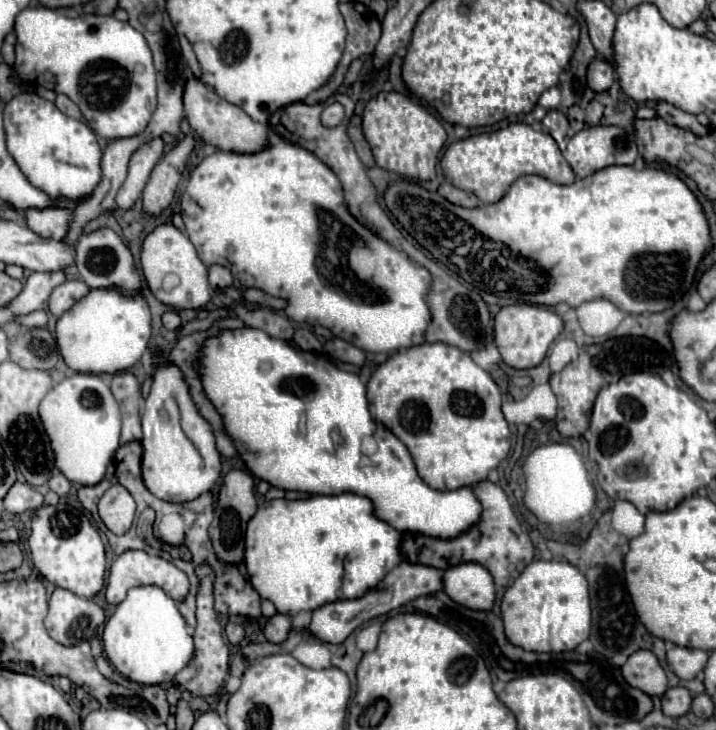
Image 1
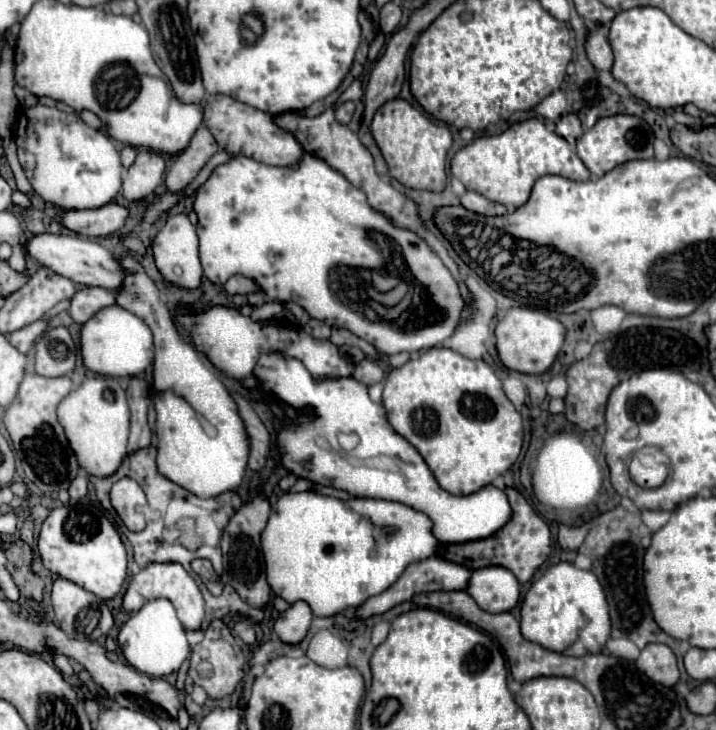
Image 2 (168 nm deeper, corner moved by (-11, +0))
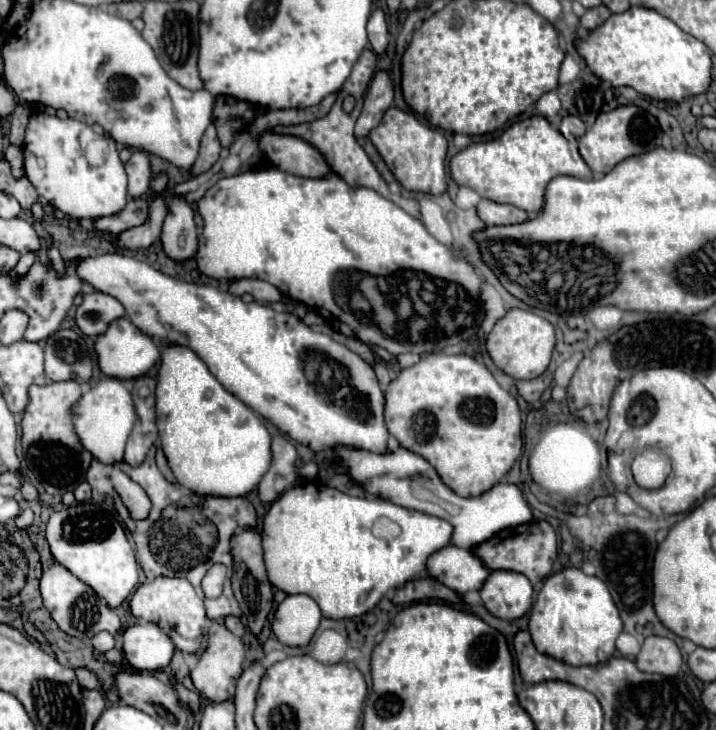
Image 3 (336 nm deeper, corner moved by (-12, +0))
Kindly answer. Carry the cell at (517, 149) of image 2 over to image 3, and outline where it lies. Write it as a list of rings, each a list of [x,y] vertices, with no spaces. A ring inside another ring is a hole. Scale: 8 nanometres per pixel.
[[[537,113],[531,116],[530,119],[524,119],[523,121],[518,121],[518,123],[514,123],[514,125],[510,125],[510,127],[508,127],[508,129],[506,129],[506,131],[504,131],[504,133],[502,133],[500,137],[496,137],[496,139],[492,139],[492,141],[482,141],[482,143],[472,143],[472,145],[468,145],[466,149],[462,149],[460,153],[456,153],[456,155],[454,155],[452,159],[450,159],[450,175],[452,175],[452,179],[454,179],[454,181],[456,181],[458,185],[464,185],[464,187],[470,187],[470,189],[474,189],[474,191],[476,191],[476,193],[478,193],[480,197],[484,197],[484,199],[490,199],[490,201],[496,201],[496,203],[510,203],[510,205],[514,205],[514,207],[518,207],[518,209],[524,209],[524,211],[526,211],[528,215],[538,215],[538,213],[540,213],[540,209],[542,209],[542,205],[544,205],[544,201],[542,201],[542,199],[544,199],[544,189],[546,189],[546,183],[548,183],[548,181],[550,181],[552,177],[556,177],[556,175],[570,175],[570,176],[579,177],[583,179],[590,178],[588,173],[589,167],[585,163],[585,161],[582,159],[579,153],[577,140],[576,140],[576,147],[572,149],[572,145],[570,145],[570,141],[568,141],[567,139],[564,139],[564,135],[560,133],[560,123],[562,123],[562,119],[564,119],[564,117],[558,118],[558,115],[554,115],[554,117],[542,117],[540,113]]]

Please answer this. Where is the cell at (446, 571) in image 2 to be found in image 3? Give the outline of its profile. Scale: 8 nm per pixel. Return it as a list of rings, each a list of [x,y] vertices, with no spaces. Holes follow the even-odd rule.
[[[448,545],[428,557],[426,575],[464,595],[468,591],[480,589],[490,571],[484,569],[480,559],[474,557],[472,551]]]

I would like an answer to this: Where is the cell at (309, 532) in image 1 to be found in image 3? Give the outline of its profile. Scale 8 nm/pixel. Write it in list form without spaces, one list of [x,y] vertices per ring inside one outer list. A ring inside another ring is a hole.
[[[302,483],[284,491],[272,503],[262,525],[264,561],[270,583],[288,595],[310,595],[320,605],[322,615],[328,619],[364,615],[382,599],[388,589],[400,587],[414,577],[422,577],[428,555],[446,547],[450,543],[450,535],[452,525],[440,517],[410,511],[378,497],[350,497],[336,489],[324,487],[322,483]],[[378,517],[388,517],[396,525],[402,525],[402,535],[394,537],[392,541],[374,537],[372,525]]]

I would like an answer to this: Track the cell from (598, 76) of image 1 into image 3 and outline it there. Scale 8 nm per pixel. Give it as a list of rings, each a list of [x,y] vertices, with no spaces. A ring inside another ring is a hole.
[[[604,5],[594,7],[594,9],[588,9],[586,15],[580,19],[580,27],[586,29],[586,31],[594,31],[594,29],[600,27],[608,17],[610,17],[610,11],[608,11]]]

